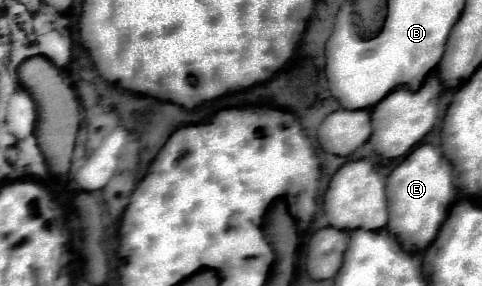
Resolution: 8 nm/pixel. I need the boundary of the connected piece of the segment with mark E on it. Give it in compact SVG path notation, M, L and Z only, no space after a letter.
M420 144L414 148L388 176L386 192L390 214L386 230L392 230L392 234L400 238L404 250L424 250L430 246L436 238L436 230L440 230L452 202L456 200L452 166L444 158L442 148L432 144Z

